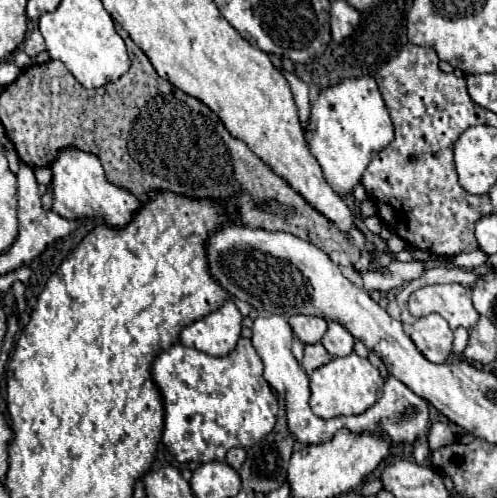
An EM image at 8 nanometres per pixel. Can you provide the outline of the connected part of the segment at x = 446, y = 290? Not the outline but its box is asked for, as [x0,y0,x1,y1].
[407,284,479,330]

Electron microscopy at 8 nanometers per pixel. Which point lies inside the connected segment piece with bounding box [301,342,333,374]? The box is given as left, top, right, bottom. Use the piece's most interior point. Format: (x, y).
(315, 355)

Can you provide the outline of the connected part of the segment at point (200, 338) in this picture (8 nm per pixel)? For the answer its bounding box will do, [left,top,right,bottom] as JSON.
[181,300,241,356]

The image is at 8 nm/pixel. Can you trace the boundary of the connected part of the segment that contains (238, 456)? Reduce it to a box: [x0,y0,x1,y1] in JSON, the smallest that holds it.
[225,448,245,470]

